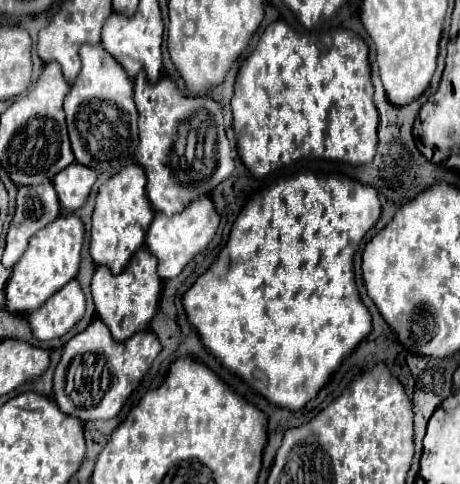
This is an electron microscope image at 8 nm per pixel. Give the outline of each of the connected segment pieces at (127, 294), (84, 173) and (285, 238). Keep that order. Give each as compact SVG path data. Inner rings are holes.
M145 248L133 254L129 266L121 274L111 274L107 266L97 266L91 280L91 294L95 302L97 316L109 326L115 340L125 342L139 330L147 330L149 322L159 306L161 296L161 280L157 276L157 258L149 254Z
M73 162L65 170L61 170L53 178L53 186L57 190L61 208L75 212L81 208L97 180L97 172L89 170L89 166L81 166L79 162Z
M311 172L300 173L273 184L271 188L267 188L265 192L261 192L253 200L249 200L241 208L239 216L235 218L231 234L229 234L229 240L227 240L225 248L219 252L217 260L183 294L183 308L187 312L187 320L199 332L199 338L201 338L203 346L227 370L231 370L243 382L247 382L251 388L255 388L259 394L263 394L273 406L289 408L289 410L301 410L309 400L313 400L319 394L319 390L325 386L329 376L339 368L339 364L371 332L371 314L365 308L365 304L361 302L357 286L355 286L355 278L353 278L353 256L355 256L355 250L357 250L361 238L367 234L367 230L371 230L375 226L379 214L381 214L381 206L379 206L379 198L377 198L377 192L373 190L373 186L367 186L367 184L361 184L357 180L351 180L351 178L340 175L323 176ZM255 370L263 370L269 376L269 384L267 386L263 386L263 382L255 378L255 374L253 374Z

